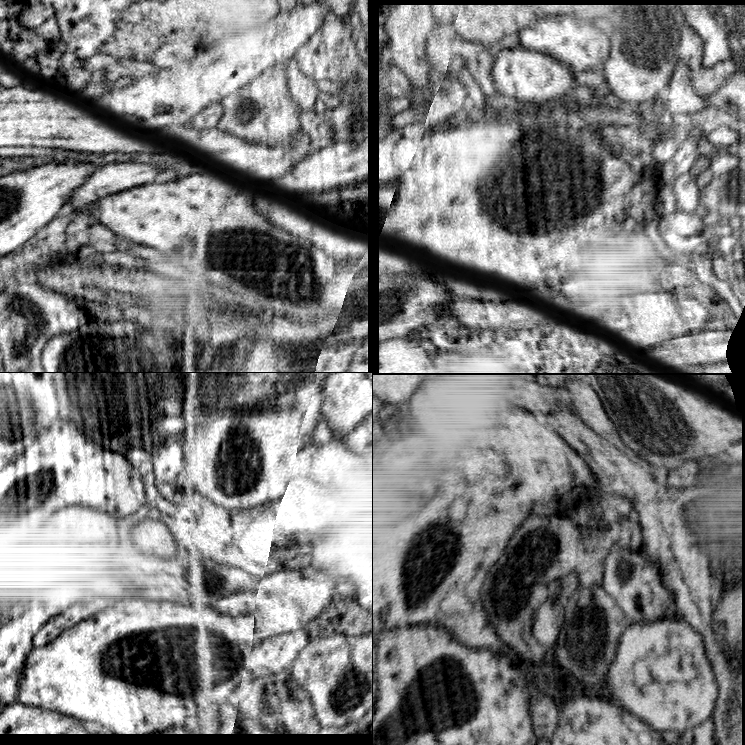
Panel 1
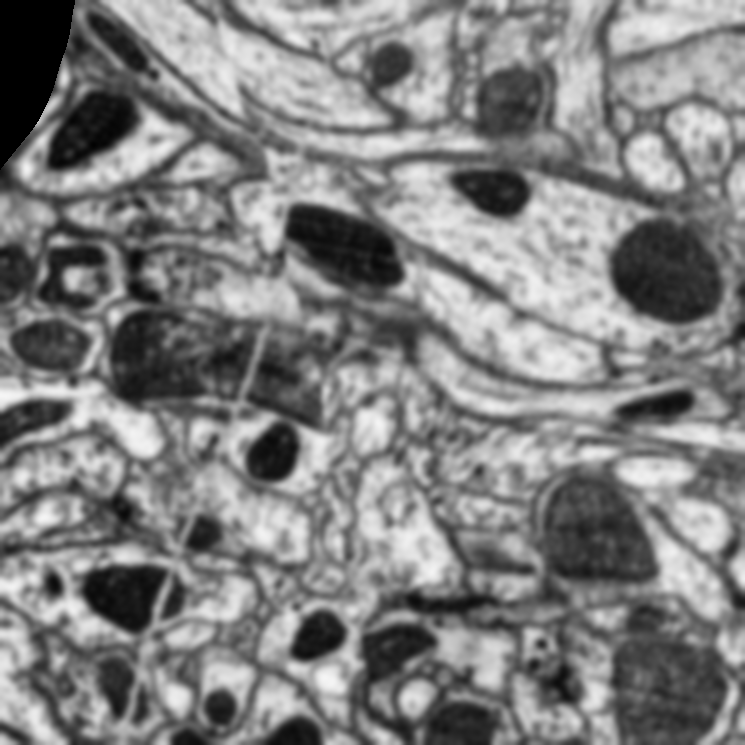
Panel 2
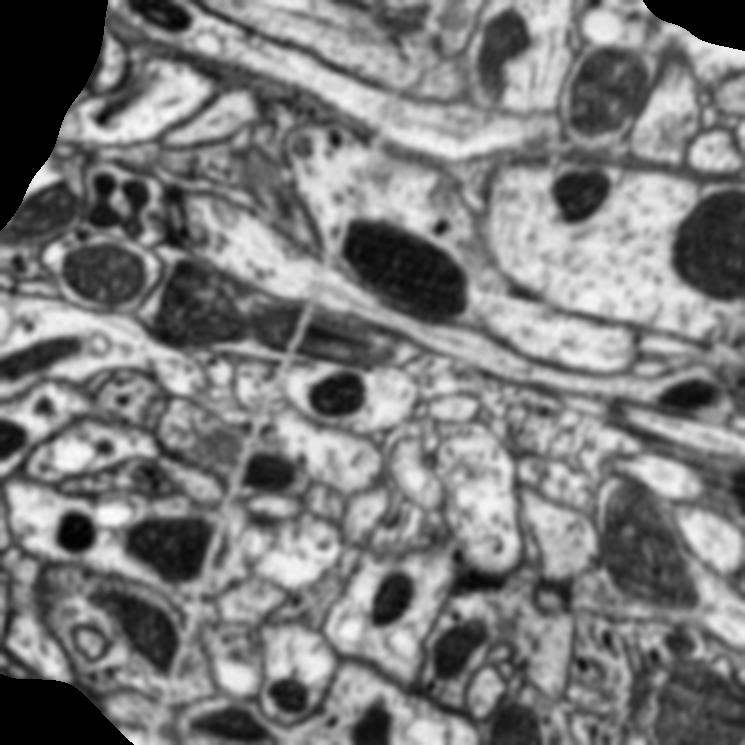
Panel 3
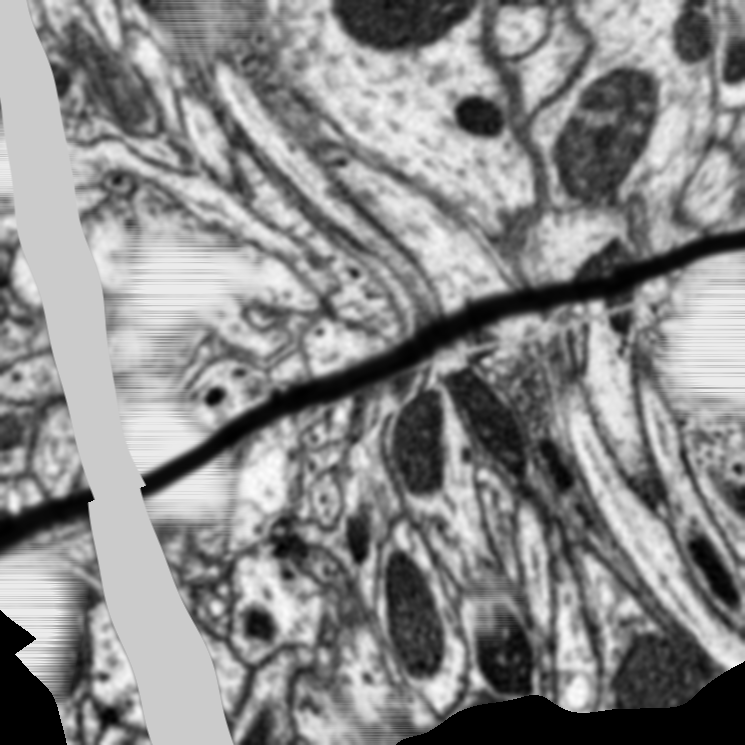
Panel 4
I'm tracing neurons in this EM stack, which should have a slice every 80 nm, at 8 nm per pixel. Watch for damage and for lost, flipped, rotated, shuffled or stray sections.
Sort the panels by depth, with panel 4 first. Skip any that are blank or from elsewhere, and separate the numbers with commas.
4, 3, 2, 1

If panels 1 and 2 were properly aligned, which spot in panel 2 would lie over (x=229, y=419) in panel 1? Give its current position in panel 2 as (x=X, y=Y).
(x=277, y=416)

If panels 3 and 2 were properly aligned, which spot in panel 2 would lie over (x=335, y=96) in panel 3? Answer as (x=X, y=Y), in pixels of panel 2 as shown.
(x=264, y=124)

